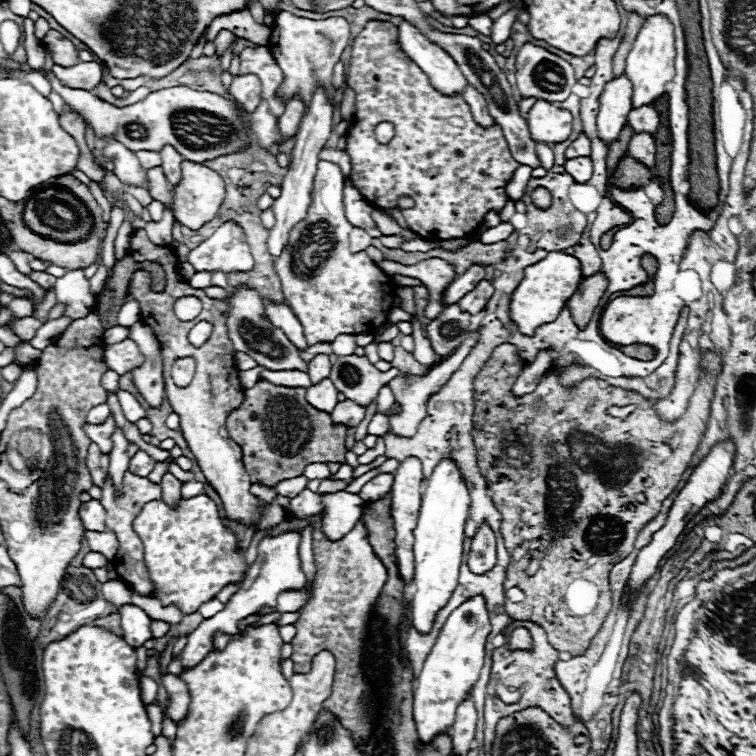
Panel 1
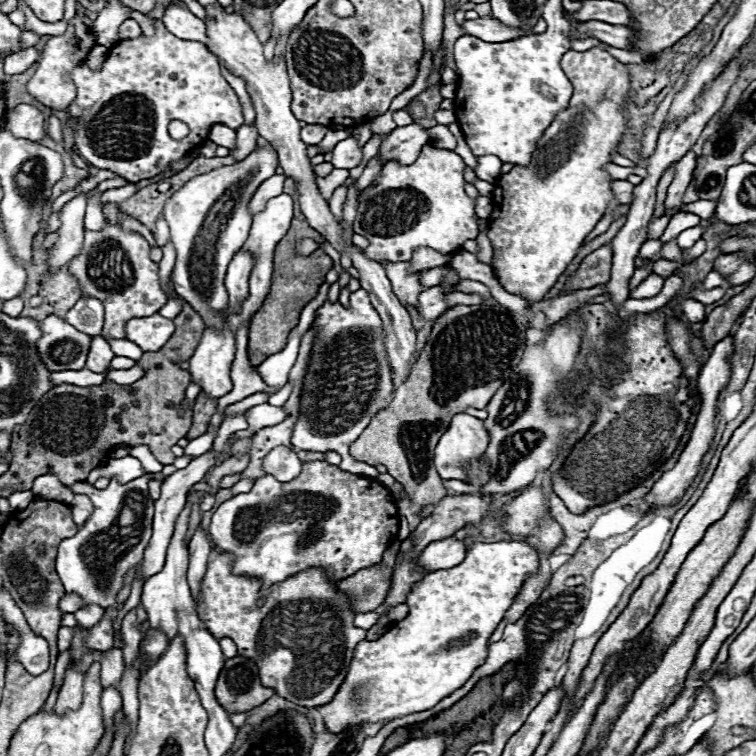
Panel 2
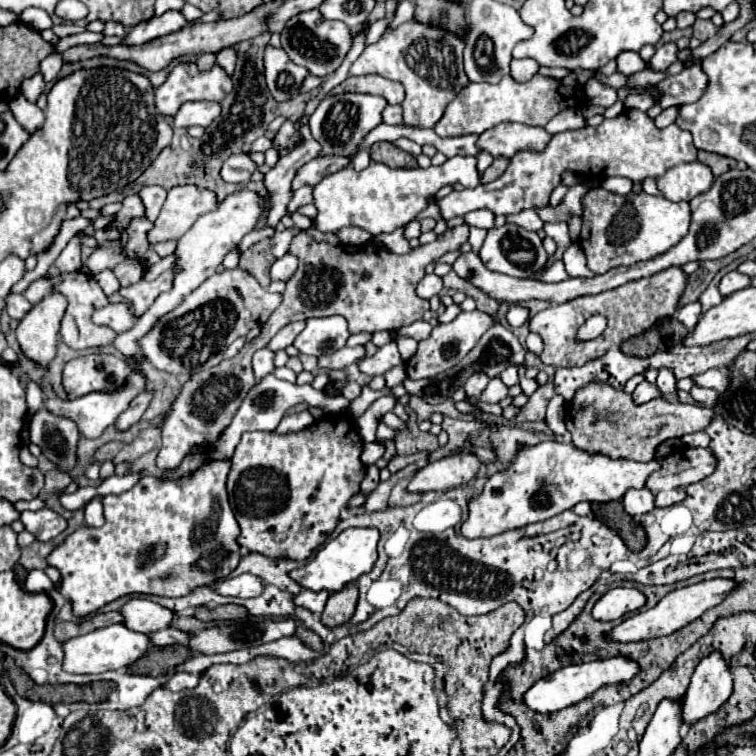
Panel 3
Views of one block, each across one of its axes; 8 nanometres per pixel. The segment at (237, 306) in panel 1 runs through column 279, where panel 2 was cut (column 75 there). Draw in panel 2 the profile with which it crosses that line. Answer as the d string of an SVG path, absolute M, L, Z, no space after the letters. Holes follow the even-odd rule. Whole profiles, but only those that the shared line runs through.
M50 314L42 320L42 338L38 340L38 352L42 362L52 370L78 370L84 368L90 352L92 336L78 332L64 318Z

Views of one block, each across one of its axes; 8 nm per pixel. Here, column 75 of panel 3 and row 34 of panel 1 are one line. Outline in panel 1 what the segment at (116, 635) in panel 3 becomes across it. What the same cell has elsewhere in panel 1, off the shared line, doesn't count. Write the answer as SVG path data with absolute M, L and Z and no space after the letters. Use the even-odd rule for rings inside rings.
M664 16L646 18L626 58L626 70L624 70L628 80L632 80L632 106L634 108L640 108L640 104L654 104L660 96L666 94L666 84L674 78L674 56L676 56L674 26Z

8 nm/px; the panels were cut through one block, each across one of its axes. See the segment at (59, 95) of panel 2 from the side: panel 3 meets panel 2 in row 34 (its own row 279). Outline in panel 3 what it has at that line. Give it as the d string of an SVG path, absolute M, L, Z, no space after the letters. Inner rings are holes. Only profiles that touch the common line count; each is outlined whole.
M70 272L70 274L62 274L62 280L58 284L52 286L52 292L60 292L66 296L68 300L68 308L66 314L62 318L62 326L60 326L60 336L62 340L74 348L74 350L86 350L86 348L96 348L96 346L106 346L116 338L116 332L106 328L106 326L98 326L90 320L92 312L96 308L102 308L108 304L108 298L104 296L102 288L98 286L98 282L94 280L92 274L86 272Z

